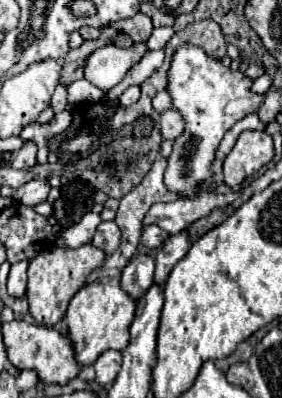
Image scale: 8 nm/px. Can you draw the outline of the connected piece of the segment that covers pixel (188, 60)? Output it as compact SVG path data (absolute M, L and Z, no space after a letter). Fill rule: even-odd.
M182 45L182 59L172 61L166 87L172 95L174 109L178 109L186 121L186 129L176 139L164 173L164 183L170 191L178 193L180 197L194 197L200 193L196 185L202 181L208 181L210 189L216 187L210 165L218 143L236 121L250 113L256 113L264 101L264 95L254 95L250 91L250 85L252 79L244 77L242 71L230 71L218 59L208 57L196 45Z

